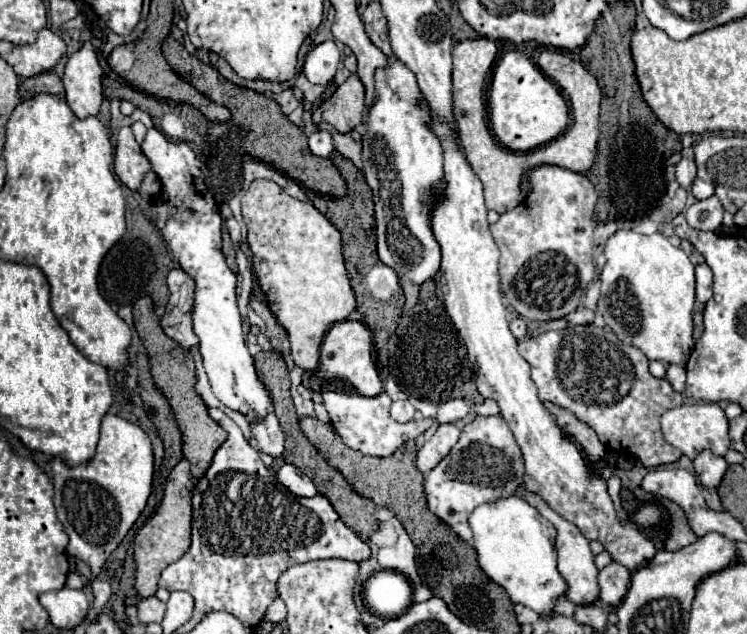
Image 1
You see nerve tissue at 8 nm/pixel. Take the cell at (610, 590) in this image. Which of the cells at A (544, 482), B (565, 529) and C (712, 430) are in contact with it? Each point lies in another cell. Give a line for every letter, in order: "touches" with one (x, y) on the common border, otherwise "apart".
A: touches (623, 565)
B: touches (598, 584)
C: apart

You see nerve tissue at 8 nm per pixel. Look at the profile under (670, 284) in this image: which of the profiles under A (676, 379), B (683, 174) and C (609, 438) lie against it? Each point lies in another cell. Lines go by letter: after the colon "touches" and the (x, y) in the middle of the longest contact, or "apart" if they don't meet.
A: touches (676, 363)
B: apart
C: touches (626, 343)

